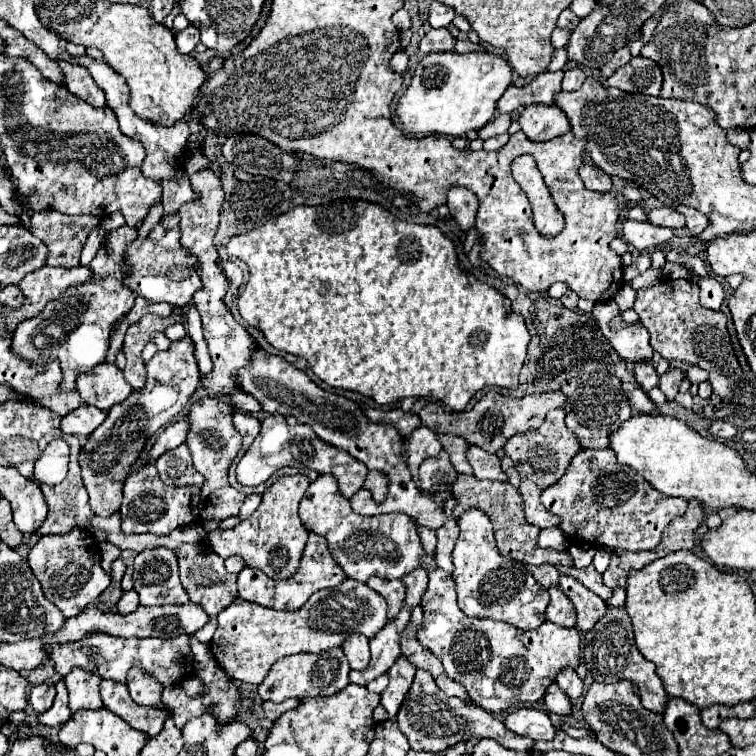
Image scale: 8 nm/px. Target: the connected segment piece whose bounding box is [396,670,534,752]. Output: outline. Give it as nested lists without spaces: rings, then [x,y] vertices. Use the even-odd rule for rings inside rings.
[[[418,670],[416,678],[412,682],[412,688],[408,690],[400,712],[396,716],[398,728],[404,732],[404,736],[410,742],[412,750],[426,750],[426,752],[440,752],[448,746],[454,746],[462,740],[470,742],[470,738],[494,738],[508,750],[530,750],[534,746],[534,740],[522,738],[514,732],[510,732],[504,722],[492,718],[486,710],[478,708],[476,704],[466,704],[458,698],[450,698],[444,694],[430,672]]]

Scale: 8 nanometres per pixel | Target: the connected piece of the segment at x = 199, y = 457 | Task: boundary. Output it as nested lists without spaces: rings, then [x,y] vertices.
[[[202,396],[190,406],[190,412],[188,412],[190,430],[186,436],[186,444],[190,446],[194,468],[204,476],[202,512],[200,512],[202,522],[210,522],[210,520],[222,522],[224,518],[238,514],[246,498],[242,492],[238,492],[236,488],[228,484],[228,468],[240,450],[240,436],[232,424],[232,414],[234,414],[234,408],[228,402],[220,398],[212,398],[212,396]]]

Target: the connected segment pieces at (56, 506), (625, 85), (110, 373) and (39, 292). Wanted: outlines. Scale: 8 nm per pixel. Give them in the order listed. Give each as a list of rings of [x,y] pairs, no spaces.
[[[78,438],[66,442],[70,446],[70,470],[66,480],[62,480],[60,484],[40,488],[48,504],[48,516],[44,524],[34,532],[36,536],[68,532],[70,528],[74,528],[74,524],[86,528],[88,520],[94,516],[88,504],[88,492],[80,478],[80,466],[78,466],[80,442]]]
[[[632,58],[626,66],[618,68],[614,76],[604,80],[606,88],[618,88],[632,94],[650,94],[658,96],[662,88],[662,72],[658,64],[654,64],[648,58]]]
[[[100,364],[76,378],[76,390],[84,404],[108,412],[114,404],[120,404],[130,396],[132,386],[126,382],[124,372],[116,368],[116,364]]]
[[[44,266],[40,270],[26,274],[24,280],[18,284],[26,302],[20,308],[8,312],[6,330],[12,334],[20,322],[38,316],[50,300],[58,300],[68,286],[78,286],[86,282],[90,276],[92,276],[90,268],[86,266],[76,266],[76,268]]]

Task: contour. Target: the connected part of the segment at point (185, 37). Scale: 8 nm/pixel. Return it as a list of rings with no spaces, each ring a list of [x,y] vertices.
[[[188,26],[186,30],[176,34],[176,44],[180,54],[190,54],[198,42],[200,42],[200,30],[196,26]]]

